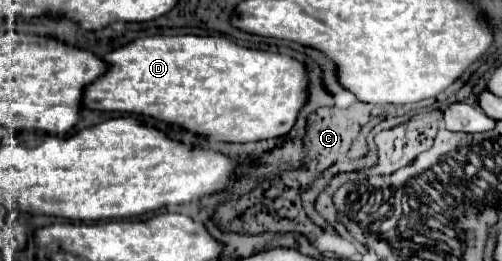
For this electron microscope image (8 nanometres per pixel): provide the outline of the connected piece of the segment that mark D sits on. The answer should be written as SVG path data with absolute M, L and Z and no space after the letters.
M224 35L142 37L124 47L114 49L112 53L106 53L104 59L110 63L110 69L100 77L100 81L94 81L90 83L90 87L86 87L82 99L86 109L148 115L154 119L176 123L214 141L246 143L282 137L294 127L298 113L308 103L310 95L308 67L304 63L284 53L240 47Z

